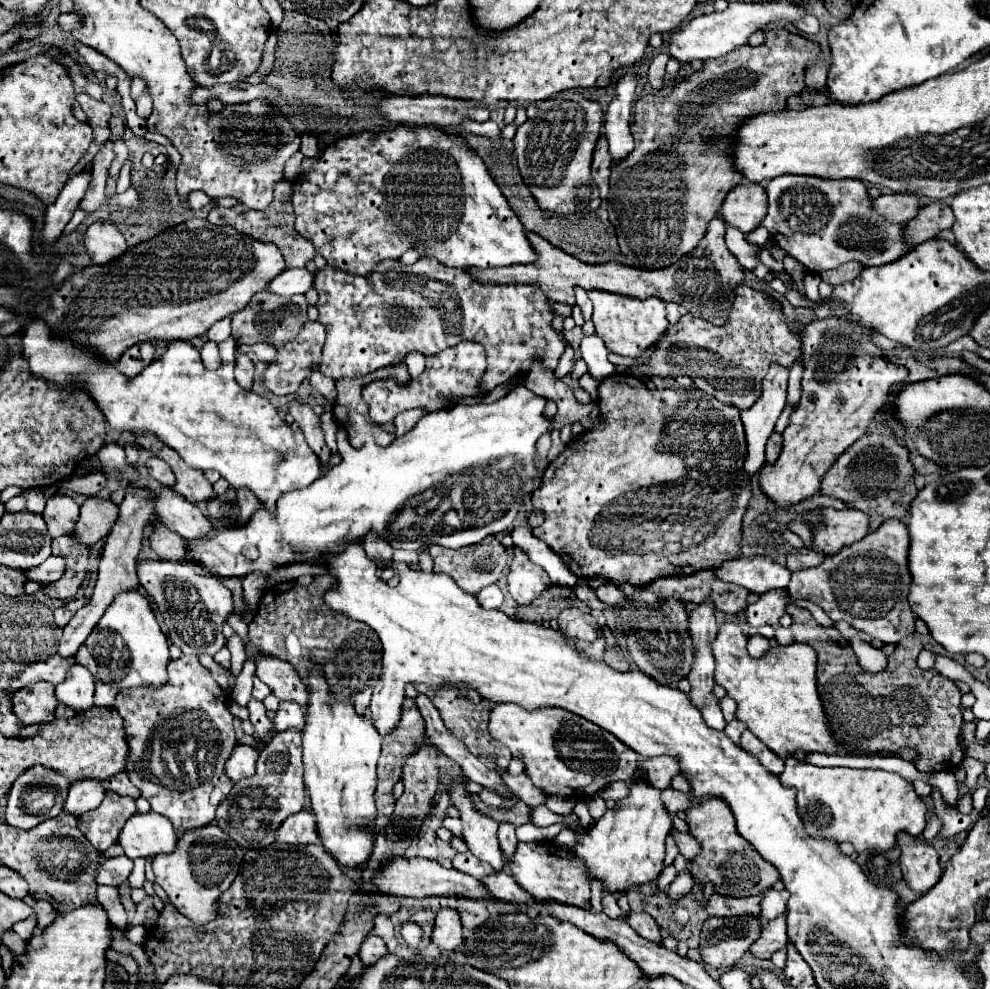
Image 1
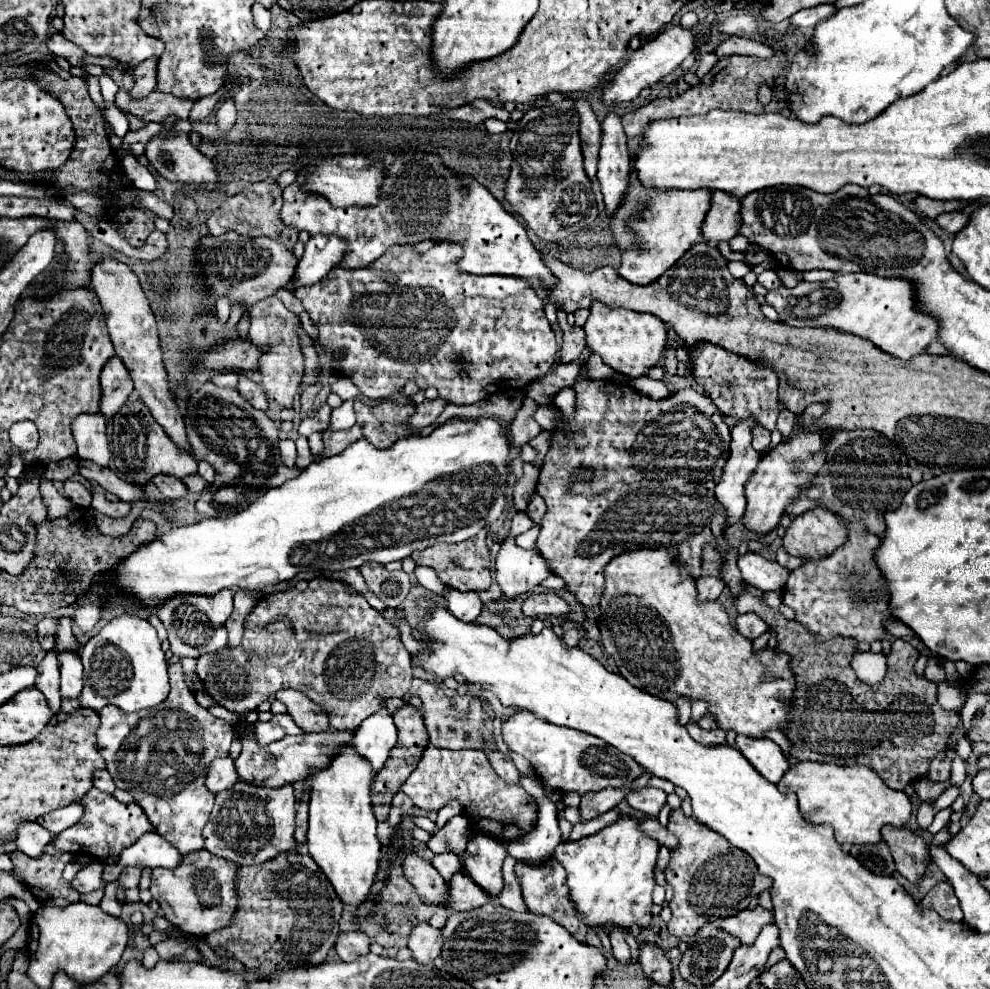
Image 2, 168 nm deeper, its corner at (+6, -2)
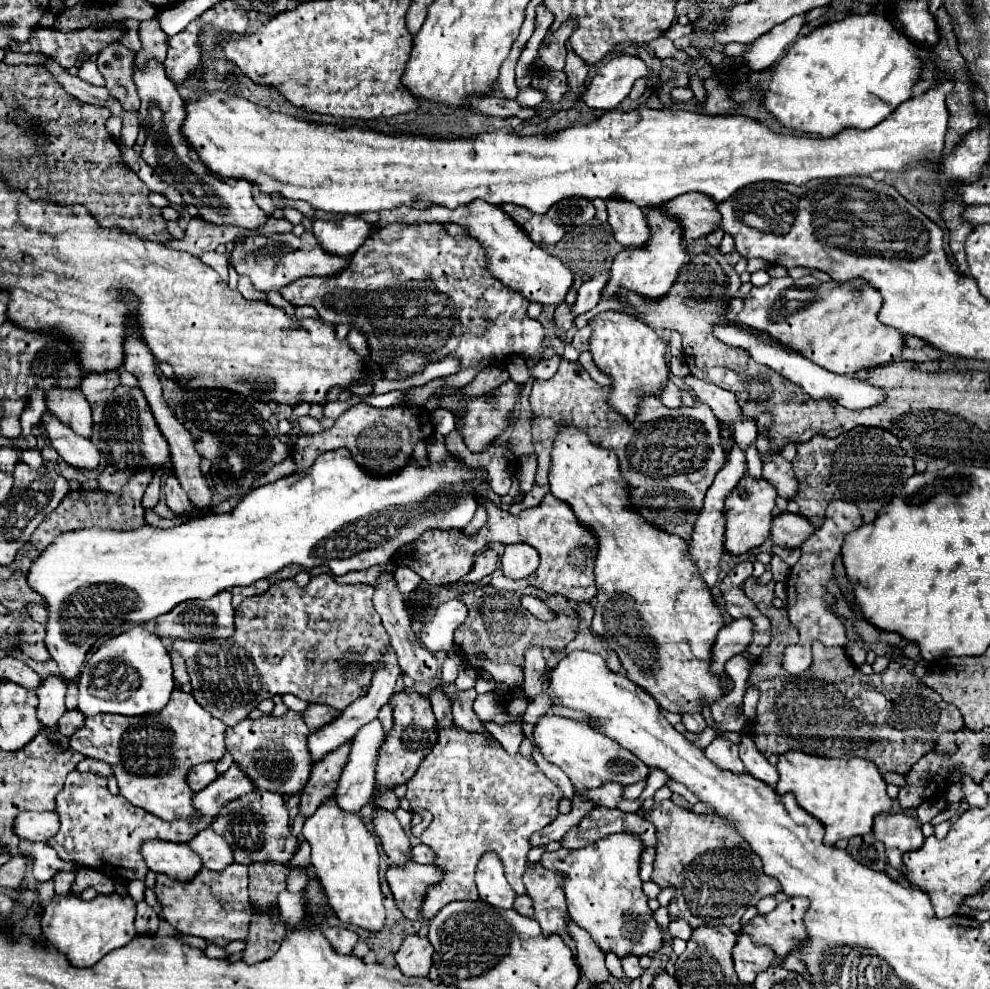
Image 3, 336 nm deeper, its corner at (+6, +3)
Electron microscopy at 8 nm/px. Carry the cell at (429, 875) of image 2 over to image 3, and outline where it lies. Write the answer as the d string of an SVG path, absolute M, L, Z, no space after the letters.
M379 811L375 817L375 833L379 835L383 849L393 865L405 865L411 861L411 843L397 817L391 811Z

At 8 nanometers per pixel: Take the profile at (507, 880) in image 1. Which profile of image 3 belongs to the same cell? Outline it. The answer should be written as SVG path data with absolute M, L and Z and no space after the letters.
M407 863L403 867L389 867L387 869L387 883L395 897L397 907L403 911L407 919L419 919L419 909L425 899L425 891L429 885L439 883L443 879L441 867L435 865L419 865Z

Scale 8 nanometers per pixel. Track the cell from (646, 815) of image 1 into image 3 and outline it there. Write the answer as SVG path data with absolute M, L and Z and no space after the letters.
M607 835L597 843L583 849L545 851L541 865L551 871L565 873L569 881L563 885L569 917L583 929L589 931L593 941L607 953L613 951L619 957L629 953L653 955L661 947L661 929L653 919L653 911L647 905L639 879L641 861L641 839L635 835Z

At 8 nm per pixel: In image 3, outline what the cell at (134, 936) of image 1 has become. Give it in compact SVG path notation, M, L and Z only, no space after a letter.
M113 893L109 897L97 895L93 901L83 901L81 897L75 897L75 895L67 895L67 897L55 895L41 915L41 931L43 931L45 945L63 953L73 967L93 967L107 953L111 953L113 949L125 947L137 935L133 921L135 921L135 901L131 897L121 899L117 893Z

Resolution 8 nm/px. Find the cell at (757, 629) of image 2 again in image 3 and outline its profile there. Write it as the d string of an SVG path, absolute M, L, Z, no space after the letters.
M741 617L725 625L715 641L713 647L713 671L723 673L725 671L725 661L731 659L737 653L743 653L747 645L753 641L753 619Z

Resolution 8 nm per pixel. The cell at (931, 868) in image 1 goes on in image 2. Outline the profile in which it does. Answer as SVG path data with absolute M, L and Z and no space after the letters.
M883 826L881 838L887 842L891 850L897 872L909 882L921 880L923 872L931 862L929 846L925 844L925 840L907 826Z

